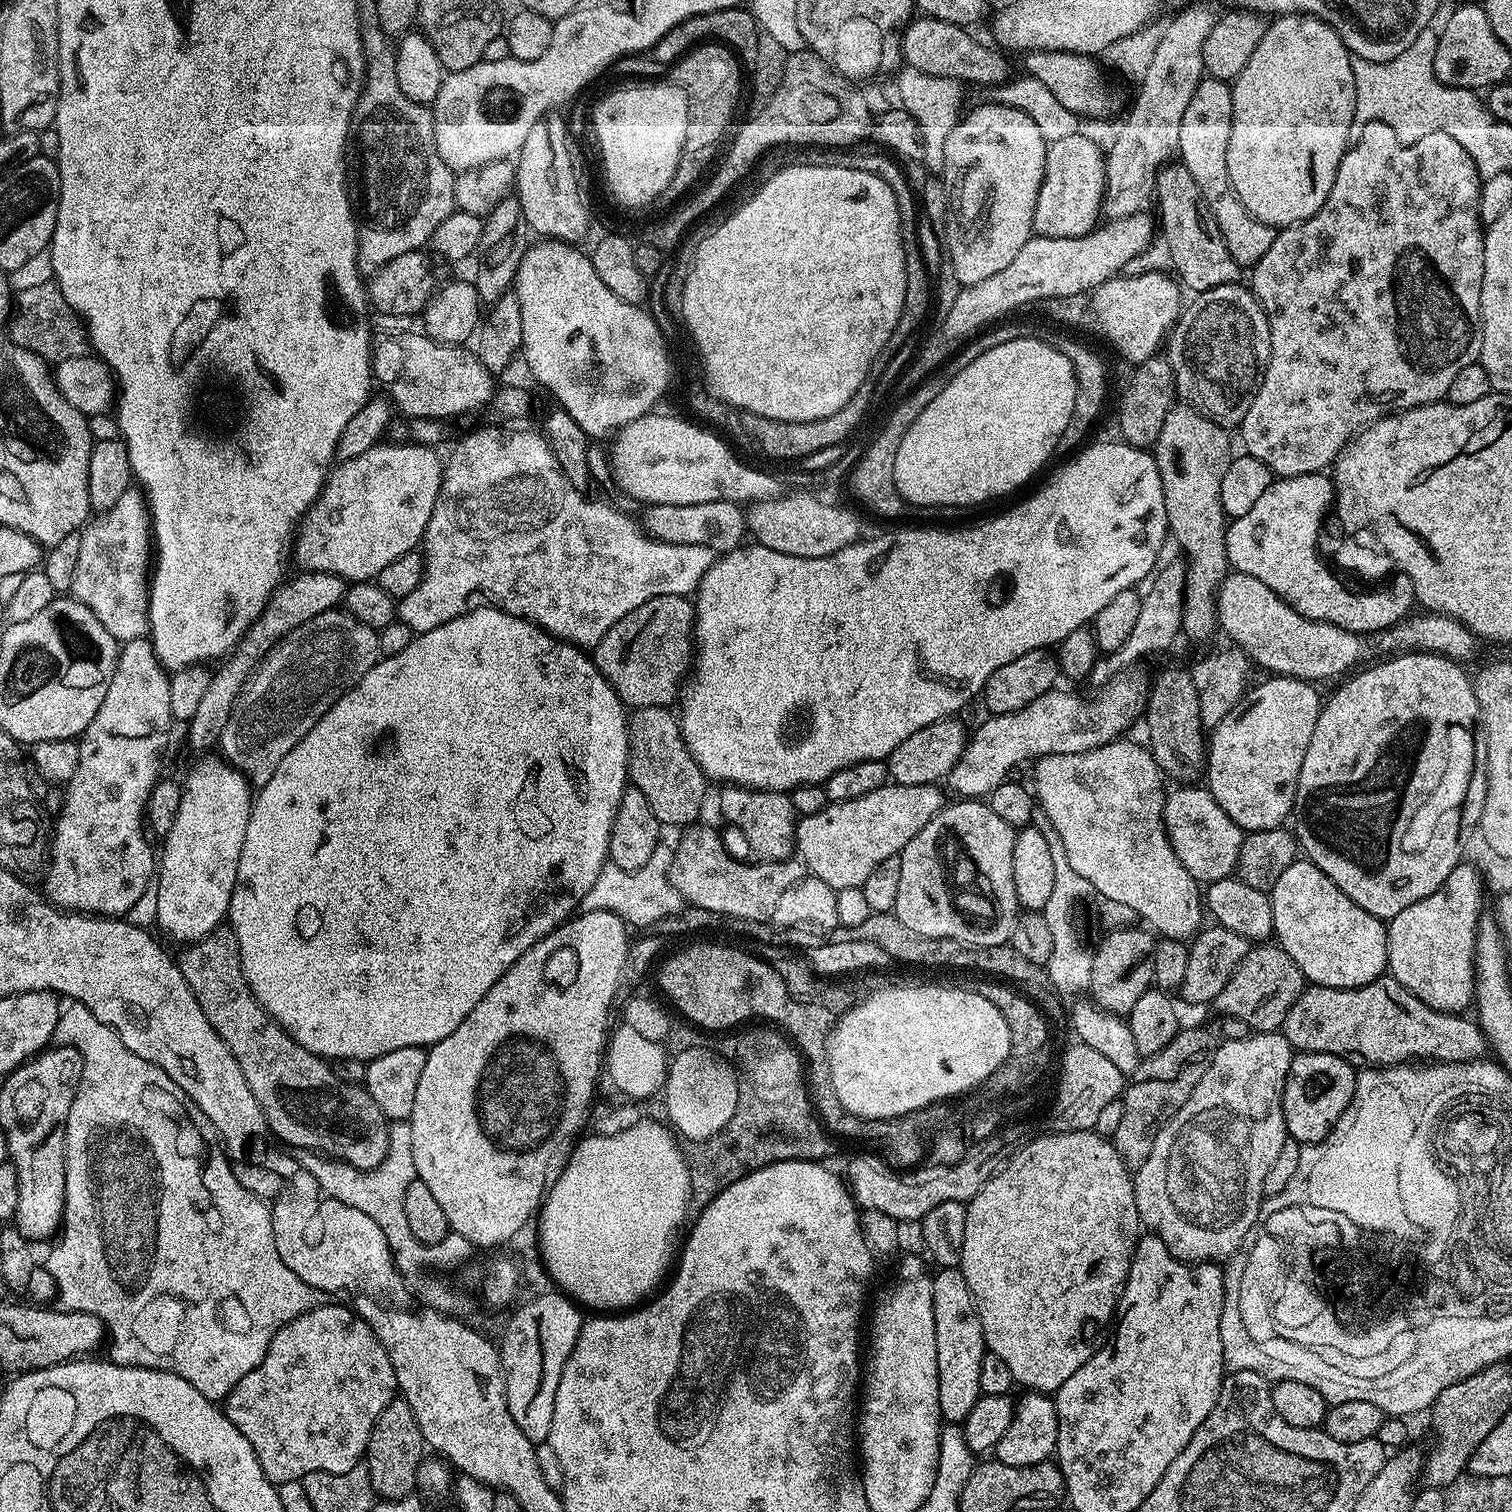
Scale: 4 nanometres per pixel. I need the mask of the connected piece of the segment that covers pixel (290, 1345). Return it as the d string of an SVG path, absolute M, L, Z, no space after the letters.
M324 1302L321 1303L320 1307L311 1308L306 1314L294 1318L289 1324L276 1331L260 1365L254 1370L250 1370L250 1374L246 1374L246 1378L242 1378L242 1382L238 1382L238 1386L234 1386L234 1390L223 1401L222 1407L225 1414L230 1418L230 1422L234 1422L234 1426L238 1426L238 1430L242 1430L246 1442L250 1442L250 1446L254 1446L254 1454L258 1458L266 1478L279 1486L282 1482L290 1482L291 1480L303 1481L306 1474L314 1474L315 1472L346 1474L346 1470L350 1470L355 1464L361 1463L368 1450L374 1422L378 1422L382 1410L386 1410L388 1403L397 1399L397 1396L398 1389L394 1366L390 1362L382 1342L378 1342L378 1338L372 1333L368 1323L356 1315L351 1307L343 1308L340 1304Z

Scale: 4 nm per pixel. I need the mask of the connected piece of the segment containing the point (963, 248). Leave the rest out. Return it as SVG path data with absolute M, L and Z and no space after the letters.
M997 102L980 104L973 112L965 111L950 130L945 144L945 168L942 179L948 186L948 260L950 270L961 286L977 284L998 274L1026 246L1034 233L1032 219L1038 190L1044 181L1048 144L1034 119L1022 110Z

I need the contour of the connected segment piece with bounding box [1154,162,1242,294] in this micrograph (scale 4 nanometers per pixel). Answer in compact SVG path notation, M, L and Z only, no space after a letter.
M1169 162L1156 174L1156 190L1154 193L1154 208L1160 211L1158 216L1158 232L1162 235L1162 243L1168 248L1168 260L1172 264L1171 271L1178 277L1179 283L1189 293L1199 294L1211 288L1221 288L1227 284L1235 284L1241 279L1240 265L1230 258L1230 250L1226 250L1226 238L1222 238L1222 230L1218 230L1218 222L1214 222L1214 214L1209 210L1208 203L1202 198L1202 190L1198 190L1198 182L1186 166L1179 162Z

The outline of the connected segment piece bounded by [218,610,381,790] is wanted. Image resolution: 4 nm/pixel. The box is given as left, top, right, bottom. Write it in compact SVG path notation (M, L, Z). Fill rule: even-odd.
M333 610L326 614L318 614L318 618L310 618L310 622L302 622L298 630L290 630L286 638L275 644L262 659L256 663L256 669L246 678L242 690L238 694L238 702L234 702L234 710L230 710L230 719L226 721L226 730L222 730L218 752L232 767L238 769L253 789L259 790L270 782L274 770L278 770L278 762L310 734L317 722L334 706L334 702L342 693L355 686L381 659L377 629L358 622L348 612Z

